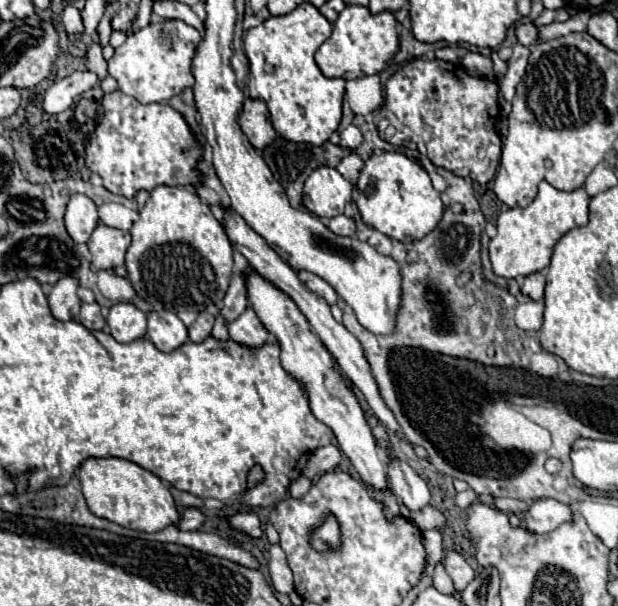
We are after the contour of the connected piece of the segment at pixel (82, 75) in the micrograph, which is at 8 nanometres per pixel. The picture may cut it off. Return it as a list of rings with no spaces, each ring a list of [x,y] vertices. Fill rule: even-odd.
[[[74,72],[64,80],[54,82],[42,98],[44,112],[50,116],[56,116],[60,112],[70,110],[74,106],[76,96],[92,88],[96,82],[98,82],[98,76],[92,72]]]

